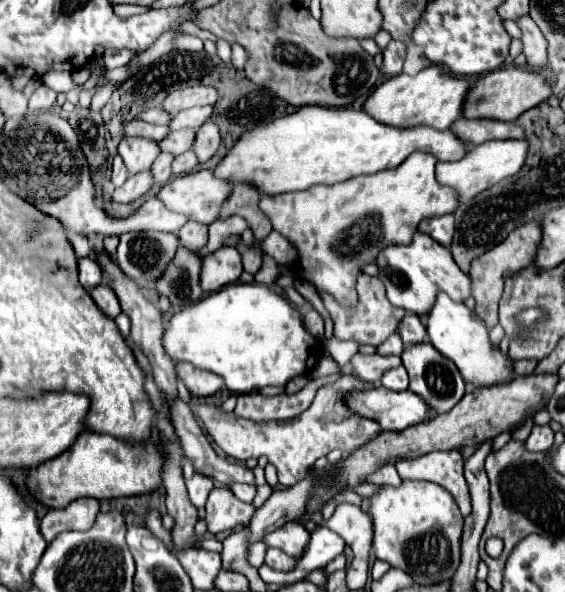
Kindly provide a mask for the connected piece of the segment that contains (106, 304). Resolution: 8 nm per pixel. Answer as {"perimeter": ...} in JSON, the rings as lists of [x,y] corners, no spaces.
{"perimeter":[[[106,285],[94,287],[94,291],[90,291],[90,297],[94,299],[94,303],[98,305],[98,309],[106,317],[116,319],[120,315],[120,305],[118,305],[118,299],[116,299],[116,293],[112,289],[108,289]]]}

